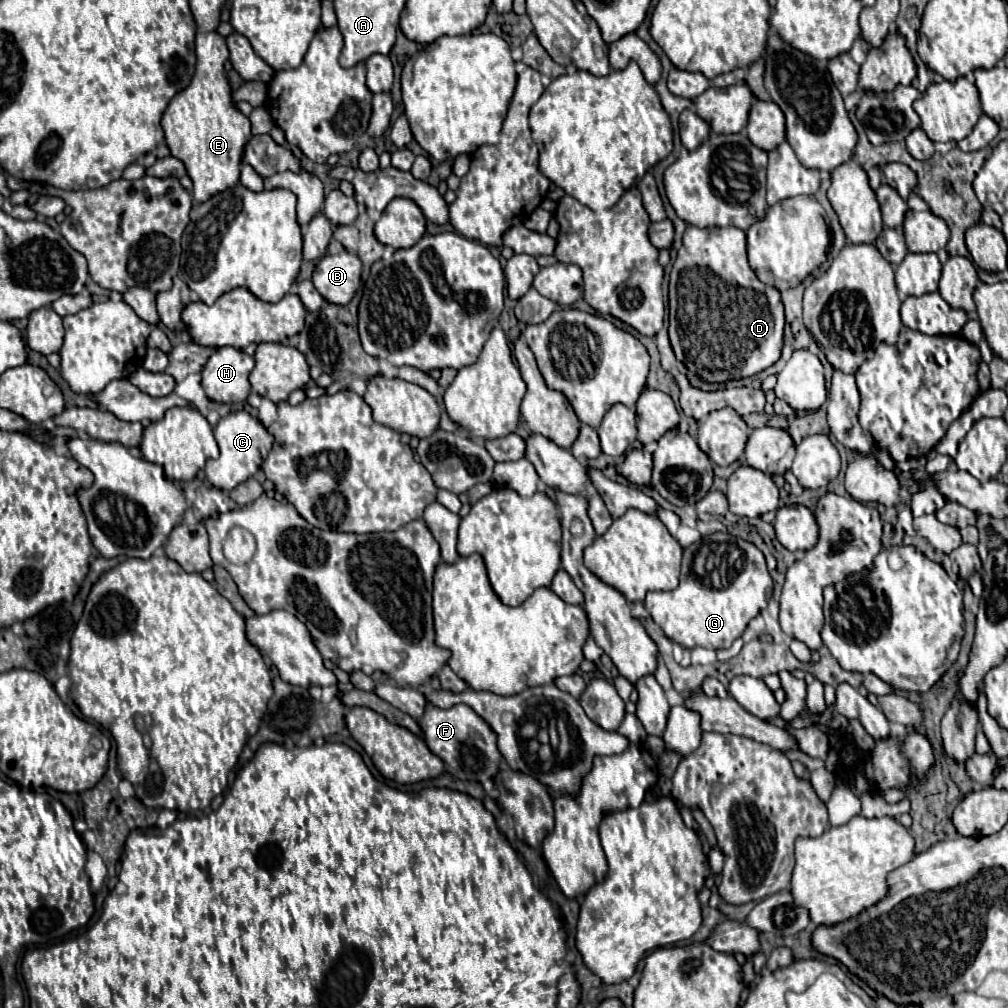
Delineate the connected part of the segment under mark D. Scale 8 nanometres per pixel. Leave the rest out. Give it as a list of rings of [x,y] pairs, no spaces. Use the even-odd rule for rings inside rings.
[[[687,225],[669,275],[669,341],[675,357],[707,383],[747,379],[779,361],[783,327],[785,315],[779,291],[761,283],[747,263],[745,231],[737,227],[699,229]]]

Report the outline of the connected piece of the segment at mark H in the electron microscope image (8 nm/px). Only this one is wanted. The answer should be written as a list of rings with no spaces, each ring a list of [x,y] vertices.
[[[219,347],[201,371],[205,395],[217,403],[245,401],[251,391],[247,377],[253,367],[255,361],[247,353],[233,347]]]

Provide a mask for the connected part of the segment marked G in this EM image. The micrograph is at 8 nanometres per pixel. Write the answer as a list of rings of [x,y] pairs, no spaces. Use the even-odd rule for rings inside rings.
[[[733,538],[735,544],[743,551],[743,569],[739,575],[721,589],[705,587],[701,579],[693,573],[693,553],[685,551],[685,561],[681,567],[681,583],[673,591],[653,591],[645,599],[645,609],[651,613],[653,621],[663,629],[663,633],[683,645],[683,647],[705,647],[705,649],[727,649],[735,639],[739,639],[747,623],[759,615],[767,605],[769,591],[773,581],[769,577],[763,553],[755,545],[741,538]]]

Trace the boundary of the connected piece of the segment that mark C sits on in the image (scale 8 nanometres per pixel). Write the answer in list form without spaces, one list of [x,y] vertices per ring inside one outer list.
[[[235,411],[223,417],[215,427],[215,439],[219,443],[221,455],[215,461],[213,459],[207,461],[205,475],[213,487],[225,489],[225,491],[235,489],[239,483],[245,483],[249,477],[253,477],[273,445],[273,435],[255,417],[251,417],[245,411]]]

